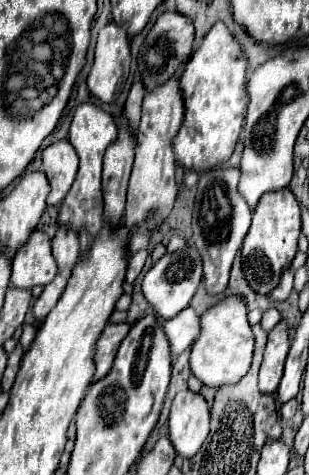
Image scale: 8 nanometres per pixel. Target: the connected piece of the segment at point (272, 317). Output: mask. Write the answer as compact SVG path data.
M269 308L269 310L263 314L263 318L261 318L261 328L263 328L265 332L269 332L279 320L281 320L279 312L277 312L275 308Z

